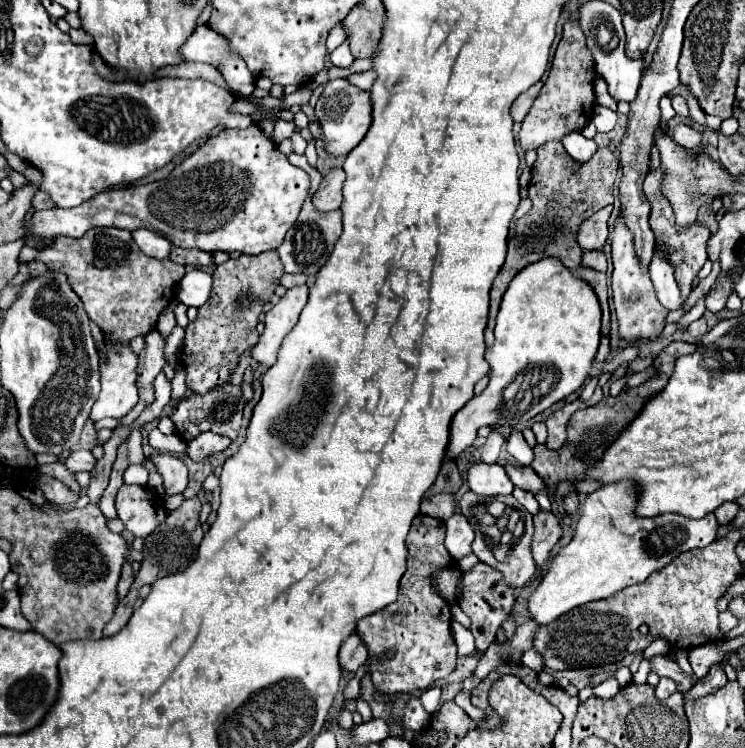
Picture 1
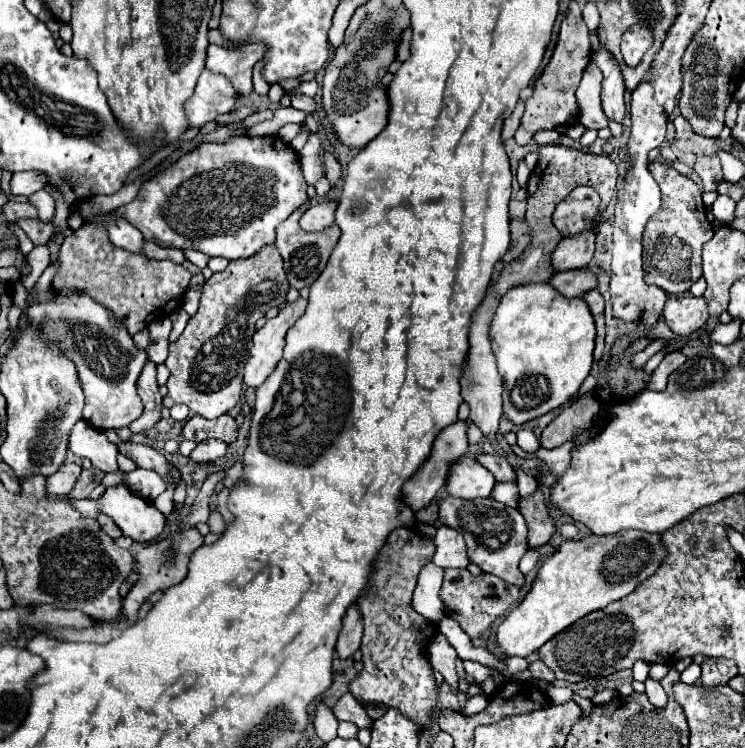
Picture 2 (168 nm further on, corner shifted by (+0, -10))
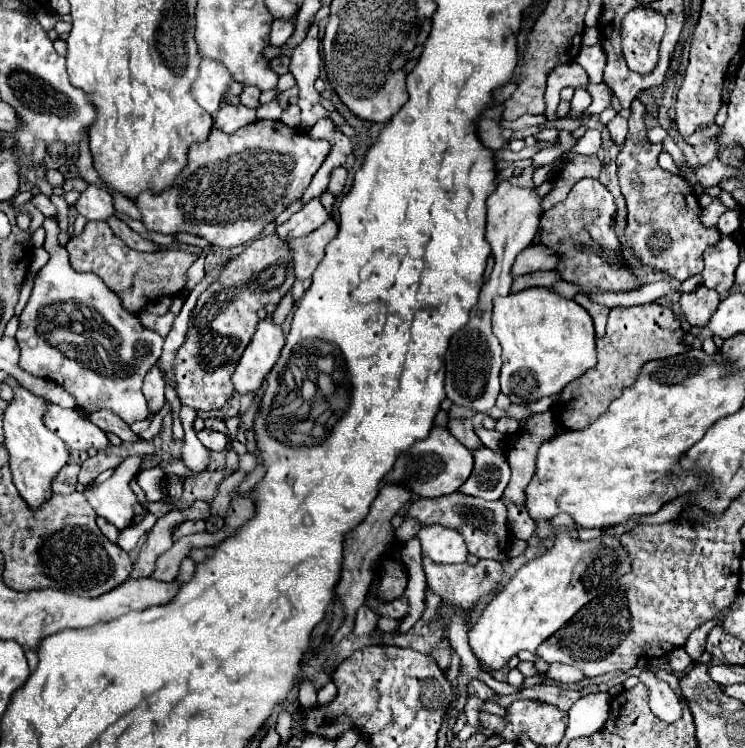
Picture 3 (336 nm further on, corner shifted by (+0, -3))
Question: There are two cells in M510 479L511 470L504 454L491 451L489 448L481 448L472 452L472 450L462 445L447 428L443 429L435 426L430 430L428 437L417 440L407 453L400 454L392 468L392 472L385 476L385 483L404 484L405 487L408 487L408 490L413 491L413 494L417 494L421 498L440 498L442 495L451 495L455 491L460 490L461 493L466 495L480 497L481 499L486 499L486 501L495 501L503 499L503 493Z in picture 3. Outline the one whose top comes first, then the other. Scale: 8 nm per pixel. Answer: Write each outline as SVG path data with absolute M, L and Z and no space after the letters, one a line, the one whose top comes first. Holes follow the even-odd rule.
M435 426L428 437L417 440L407 453L400 454L392 472L385 476L385 483L399 483L421 498L440 498L460 490L472 475L474 459L472 450L466 448L448 429Z
M489 448L473 452L474 467L460 492L486 501L503 499L503 493L511 479L511 470L504 454Z

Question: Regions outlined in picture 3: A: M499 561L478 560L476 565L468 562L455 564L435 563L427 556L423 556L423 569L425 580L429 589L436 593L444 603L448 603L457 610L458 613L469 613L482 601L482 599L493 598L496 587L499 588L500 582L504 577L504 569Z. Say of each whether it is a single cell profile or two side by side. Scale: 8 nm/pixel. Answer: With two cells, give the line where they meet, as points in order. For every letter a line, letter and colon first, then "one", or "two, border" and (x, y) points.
A: one

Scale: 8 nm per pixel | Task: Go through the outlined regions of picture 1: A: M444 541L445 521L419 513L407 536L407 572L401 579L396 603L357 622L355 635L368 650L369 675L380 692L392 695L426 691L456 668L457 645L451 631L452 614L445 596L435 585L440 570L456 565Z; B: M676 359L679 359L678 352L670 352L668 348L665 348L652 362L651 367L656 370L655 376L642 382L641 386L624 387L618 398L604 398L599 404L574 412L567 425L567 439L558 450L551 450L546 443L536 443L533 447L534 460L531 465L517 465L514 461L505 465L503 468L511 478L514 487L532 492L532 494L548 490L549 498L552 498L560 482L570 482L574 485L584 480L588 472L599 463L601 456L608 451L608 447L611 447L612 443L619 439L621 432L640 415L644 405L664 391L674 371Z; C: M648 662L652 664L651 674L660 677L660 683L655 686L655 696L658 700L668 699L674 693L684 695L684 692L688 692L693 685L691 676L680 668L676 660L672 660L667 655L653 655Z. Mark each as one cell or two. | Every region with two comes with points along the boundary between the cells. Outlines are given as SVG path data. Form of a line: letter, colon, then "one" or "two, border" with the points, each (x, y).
A: one
B: two, border (531, 465), (540, 477), (547, 489)
C: two, border (660, 677), (669, 677), (677, 685), (679, 692)

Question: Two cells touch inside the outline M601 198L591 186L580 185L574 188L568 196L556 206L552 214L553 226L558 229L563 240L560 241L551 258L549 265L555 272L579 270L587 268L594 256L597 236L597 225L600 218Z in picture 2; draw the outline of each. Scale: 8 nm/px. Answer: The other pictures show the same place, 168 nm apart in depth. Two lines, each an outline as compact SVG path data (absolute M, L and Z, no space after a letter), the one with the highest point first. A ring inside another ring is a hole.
M580 185L556 206L552 214L553 226L562 238L596 231L600 218L601 198L591 186Z
M584 231L563 238L552 251L549 265L555 272L587 268L595 253L596 236L596 231Z

